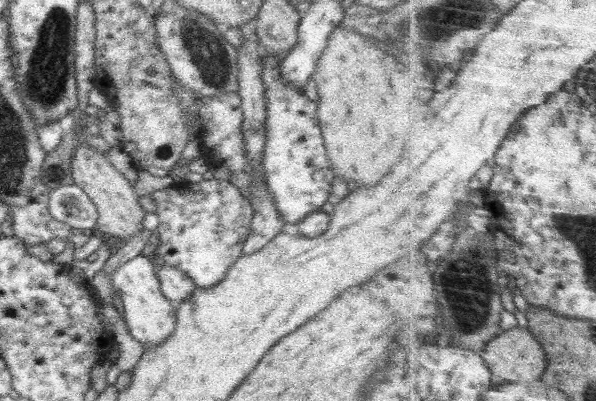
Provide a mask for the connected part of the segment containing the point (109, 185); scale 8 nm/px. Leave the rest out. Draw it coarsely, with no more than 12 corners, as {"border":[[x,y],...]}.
{"border":[[74,148],[72,179],[93,201],[96,228],[127,239],[145,211],[132,184],[97,149]]}

